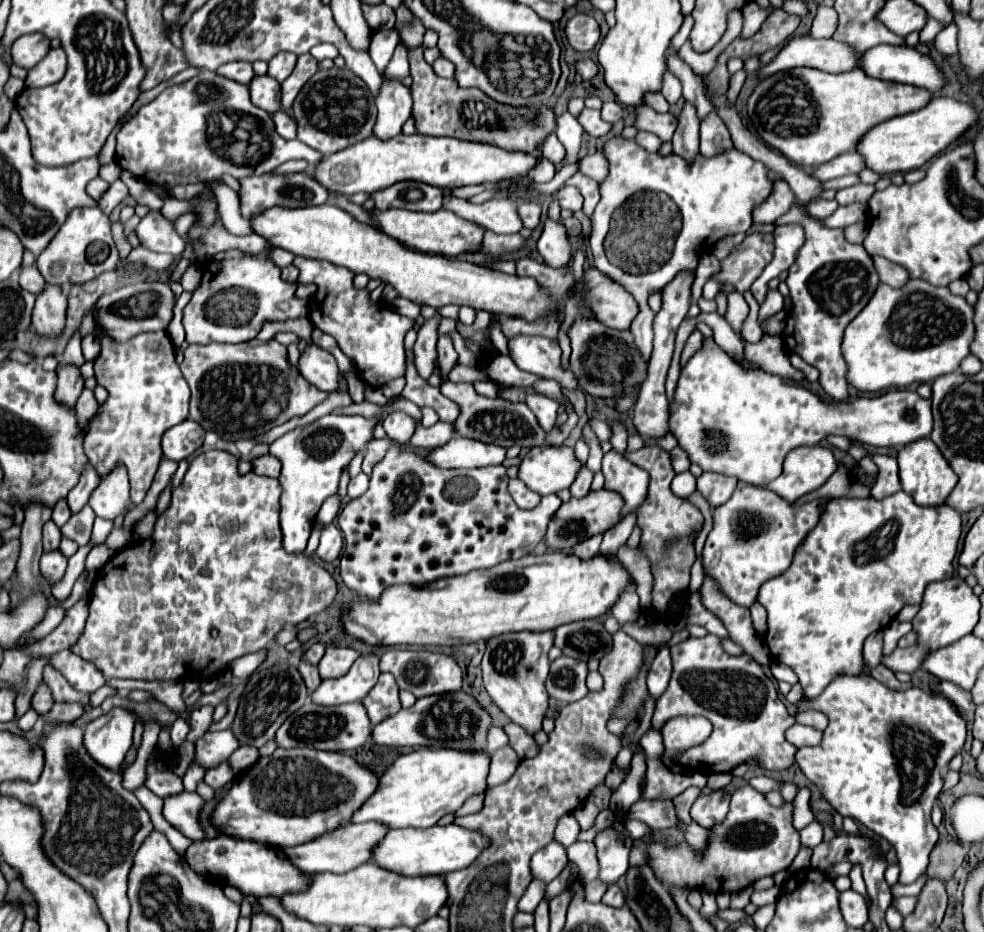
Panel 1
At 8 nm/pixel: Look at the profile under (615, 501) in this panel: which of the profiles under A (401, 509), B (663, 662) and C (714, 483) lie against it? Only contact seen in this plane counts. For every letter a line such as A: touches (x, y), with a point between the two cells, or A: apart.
A: touches (550, 521)
B: apart
C: apart

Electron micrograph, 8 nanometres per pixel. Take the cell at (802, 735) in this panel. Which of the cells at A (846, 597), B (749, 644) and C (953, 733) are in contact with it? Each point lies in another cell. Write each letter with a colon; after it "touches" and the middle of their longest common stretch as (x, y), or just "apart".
A: apart
B: apart
C: touches (813, 745)

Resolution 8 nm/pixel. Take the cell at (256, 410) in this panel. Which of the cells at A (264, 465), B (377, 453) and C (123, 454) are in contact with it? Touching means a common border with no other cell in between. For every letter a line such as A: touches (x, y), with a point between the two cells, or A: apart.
A: apart
B: apart
C: touches (188, 387)

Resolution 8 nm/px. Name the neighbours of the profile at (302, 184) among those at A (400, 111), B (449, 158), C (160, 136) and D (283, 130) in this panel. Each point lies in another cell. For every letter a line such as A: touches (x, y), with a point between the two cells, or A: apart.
A: apart
B: touches (320, 183)
C: touches (257, 174)
D: apart

